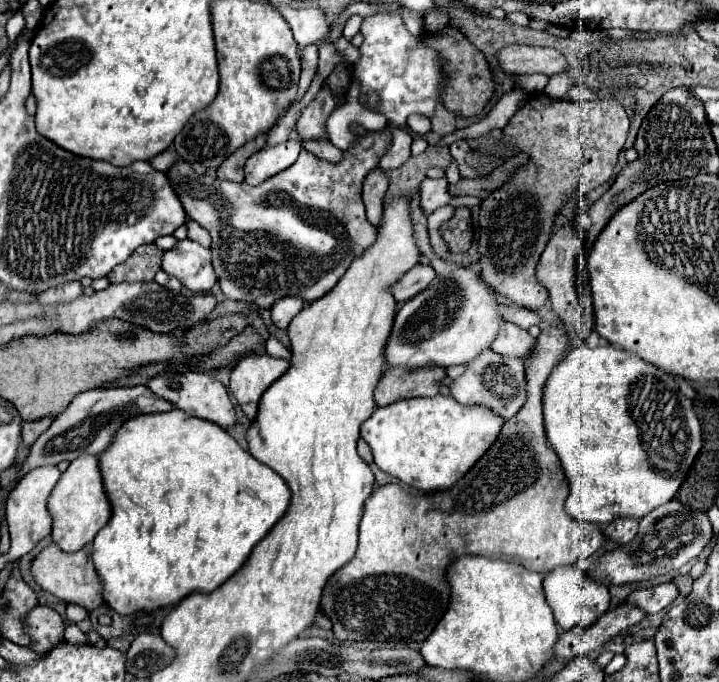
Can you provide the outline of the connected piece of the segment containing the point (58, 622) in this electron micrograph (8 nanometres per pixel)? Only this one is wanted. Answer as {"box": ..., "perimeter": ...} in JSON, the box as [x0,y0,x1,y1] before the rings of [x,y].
{"box":[27,605,65,653],"perimeter":[[[43,605],[33,609],[27,617],[27,629],[33,637],[33,651],[39,653],[47,653],[51,651],[55,645],[63,643],[63,631],[65,631],[65,621],[63,617],[53,611],[51,607]]]}

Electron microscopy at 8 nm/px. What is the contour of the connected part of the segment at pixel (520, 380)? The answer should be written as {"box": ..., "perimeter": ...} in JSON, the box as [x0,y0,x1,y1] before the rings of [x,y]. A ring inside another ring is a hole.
{"box":[453,349,527,419],"perimeter":[[[491,349],[483,351],[469,363],[469,369],[453,381],[453,397],[463,405],[485,405],[503,419],[511,419],[523,407],[527,399],[527,379],[525,379],[525,361],[495,355]]]}

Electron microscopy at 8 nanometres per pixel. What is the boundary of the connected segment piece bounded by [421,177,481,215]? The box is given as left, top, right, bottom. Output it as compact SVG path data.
M447 177L441 179L423 179L421 181L421 209L425 215L433 213L437 207L455 205L455 207L481 205L481 199L471 196L452 197L447 191Z

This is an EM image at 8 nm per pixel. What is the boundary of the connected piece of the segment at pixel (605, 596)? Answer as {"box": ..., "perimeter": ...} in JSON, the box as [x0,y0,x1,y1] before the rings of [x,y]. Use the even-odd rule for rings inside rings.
{"box":[543,565,609,629],"perimeter":[[[565,565],[565,567],[557,567],[553,569],[545,581],[543,581],[543,591],[545,591],[545,599],[549,603],[549,607],[553,609],[555,615],[555,623],[561,629],[573,629],[577,625],[581,627],[589,627],[593,625],[607,609],[609,609],[609,589],[597,581],[593,581],[587,571],[579,565]]]}

